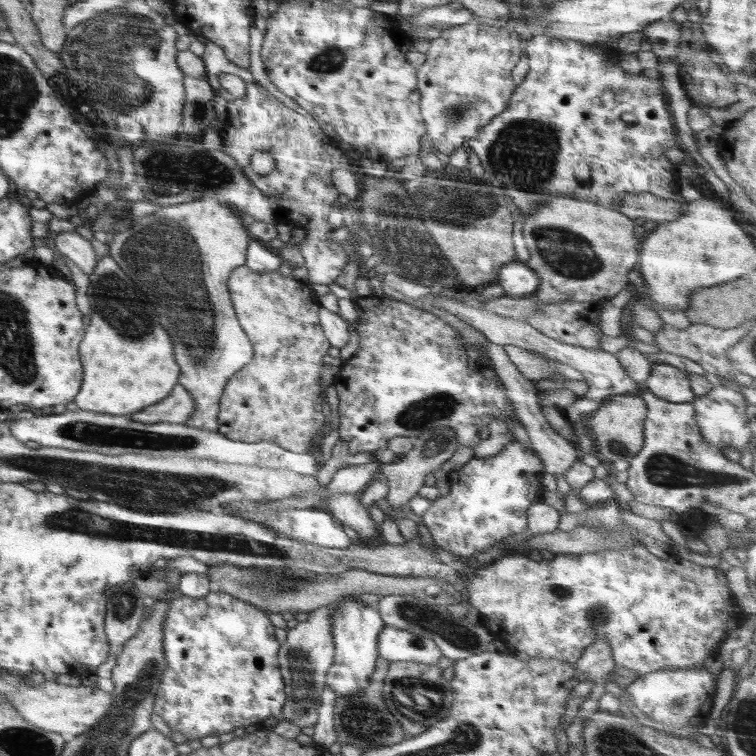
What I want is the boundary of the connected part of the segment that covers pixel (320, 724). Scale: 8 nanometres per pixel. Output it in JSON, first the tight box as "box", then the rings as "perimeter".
{"box":[313,685,336,749],"perimeter":[[[325,685],[317,710],[318,718],[313,726],[314,742],[326,749],[336,742],[336,732],[334,732],[334,701],[336,701],[336,697],[336,693],[328,685]]]}

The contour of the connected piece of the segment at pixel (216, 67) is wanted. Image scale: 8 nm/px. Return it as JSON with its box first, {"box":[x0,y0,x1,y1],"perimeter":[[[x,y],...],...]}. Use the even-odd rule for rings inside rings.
{"box":[203,40,255,94],"perimeter":[[[207,40],[207,42],[210,44],[210,48],[206,48],[206,52],[204,52],[204,58],[206,58],[206,60],[203,61],[204,66],[206,66],[205,69],[207,70],[205,74],[210,87],[212,87],[212,90],[214,90],[216,94],[218,94],[221,86],[218,80],[218,75],[220,75],[220,73],[238,75],[246,83],[255,82],[253,75],[248,69],[236,66],[236,64],[230,62],[225,55],[224,58],[220,58],[220,54],[218,54],[216,48],[214,48],[217,44],[210,42],[210,40]]]}

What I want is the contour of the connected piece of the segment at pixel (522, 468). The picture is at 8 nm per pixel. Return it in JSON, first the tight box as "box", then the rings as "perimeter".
{"box":[422,440,544,560],"perimeter":[[[516,440],[493,457],[472,457],[460,470],[450,473],[449,494],[431,502],[422,516],[423,524],[436,545],[466,560],[476,552],[490,549],[503,538],[524,532],[528,509],[543,490],[544,474],[537,452]]]}

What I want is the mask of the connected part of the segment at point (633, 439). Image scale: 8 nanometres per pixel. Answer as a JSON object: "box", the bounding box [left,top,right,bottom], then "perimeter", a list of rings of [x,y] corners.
{"box":[589,394,647,466],"perimeter":[[[637,394],[614,396],[589,419],[596,434],[596,453],[608,466],[618,459],[630,460],[644,444],[644,422],[647,407]]]}

